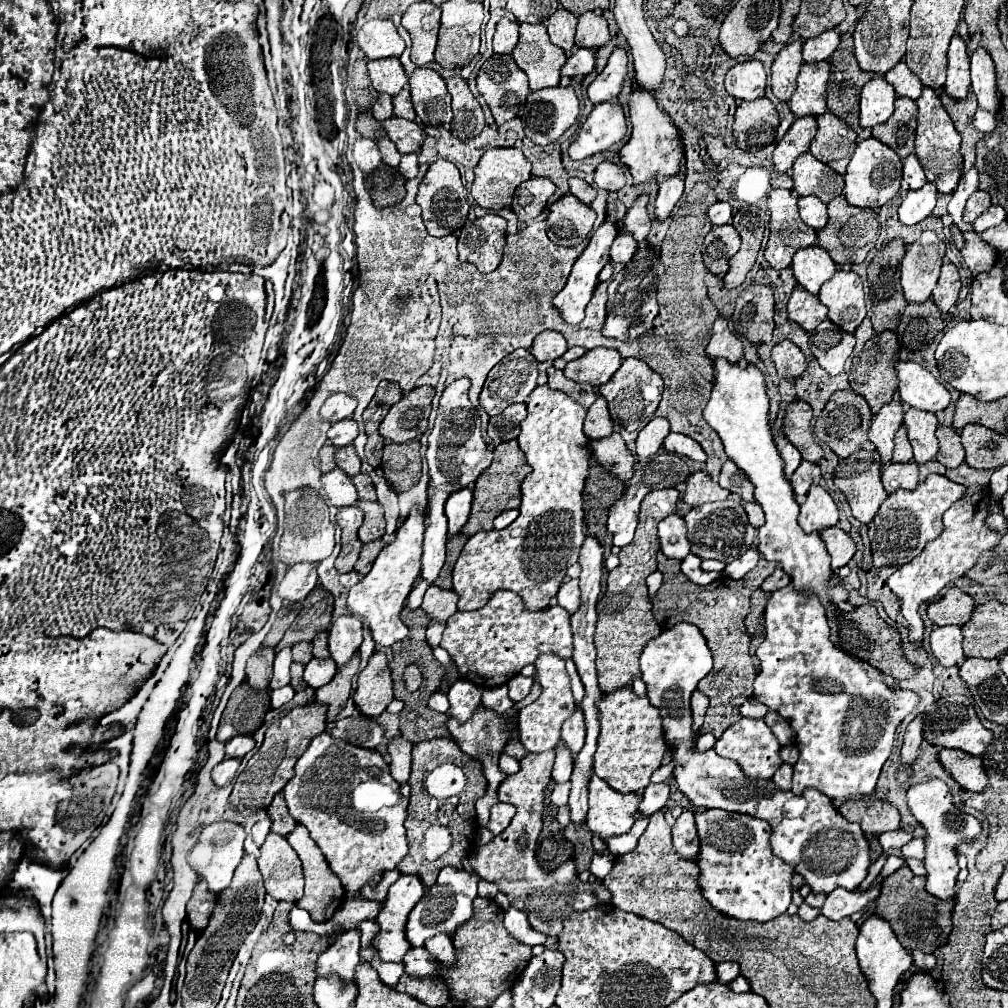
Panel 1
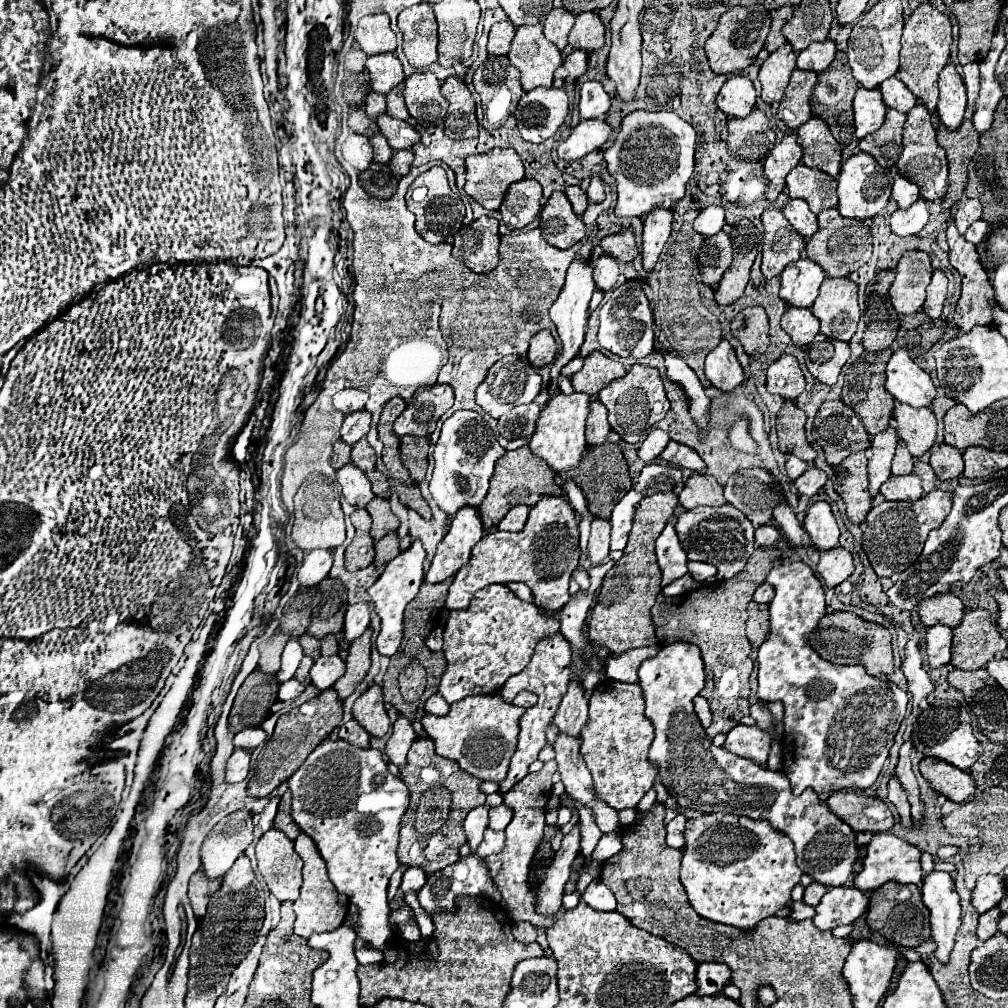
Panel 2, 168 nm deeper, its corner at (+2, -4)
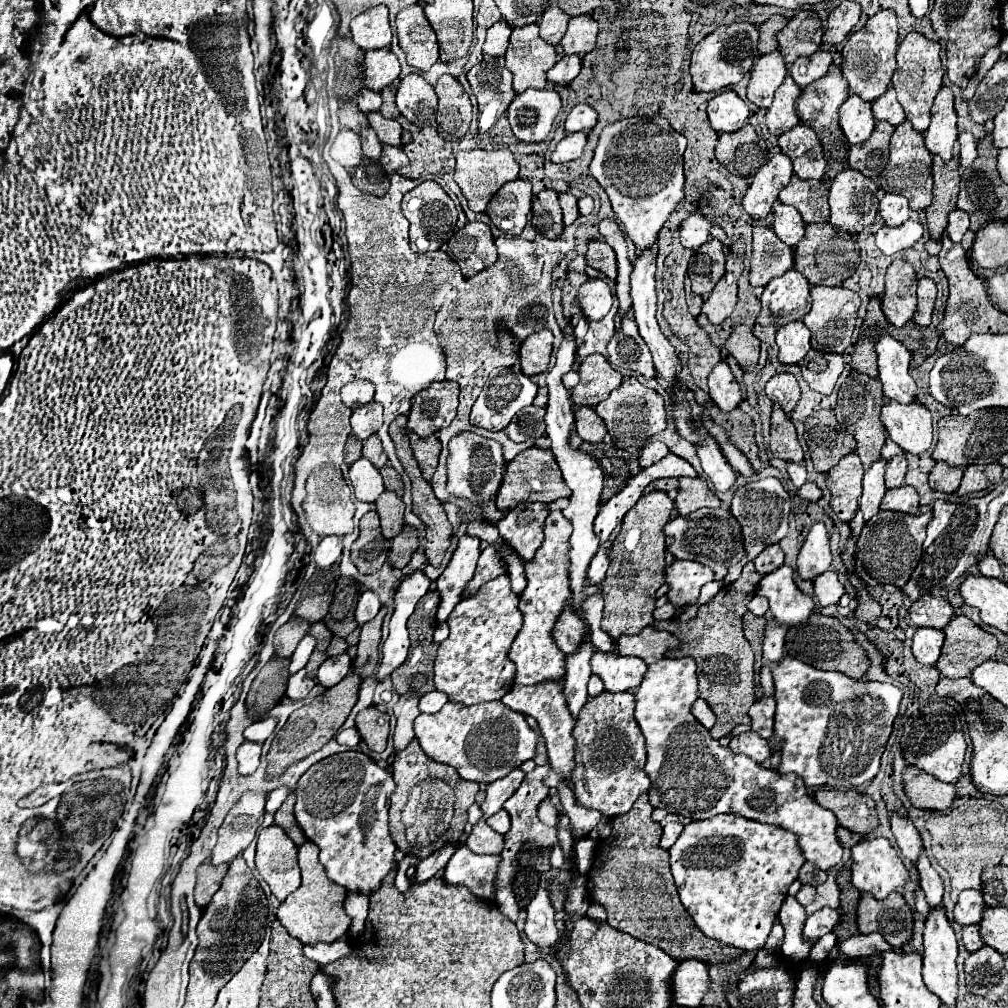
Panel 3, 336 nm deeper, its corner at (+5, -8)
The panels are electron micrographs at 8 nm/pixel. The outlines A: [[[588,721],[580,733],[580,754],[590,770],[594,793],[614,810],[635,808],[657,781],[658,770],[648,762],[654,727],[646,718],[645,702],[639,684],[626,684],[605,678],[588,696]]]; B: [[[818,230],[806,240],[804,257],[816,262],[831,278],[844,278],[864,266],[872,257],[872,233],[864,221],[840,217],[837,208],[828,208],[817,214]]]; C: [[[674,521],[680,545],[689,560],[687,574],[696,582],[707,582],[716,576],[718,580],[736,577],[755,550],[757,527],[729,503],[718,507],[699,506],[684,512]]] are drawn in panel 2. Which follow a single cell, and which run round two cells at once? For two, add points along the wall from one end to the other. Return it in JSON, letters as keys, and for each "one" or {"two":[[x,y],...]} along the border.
{"A":"one","B":"one","C":{"two":[[689,561],[699,560],[711,563],[715,567],[717,575]]}}

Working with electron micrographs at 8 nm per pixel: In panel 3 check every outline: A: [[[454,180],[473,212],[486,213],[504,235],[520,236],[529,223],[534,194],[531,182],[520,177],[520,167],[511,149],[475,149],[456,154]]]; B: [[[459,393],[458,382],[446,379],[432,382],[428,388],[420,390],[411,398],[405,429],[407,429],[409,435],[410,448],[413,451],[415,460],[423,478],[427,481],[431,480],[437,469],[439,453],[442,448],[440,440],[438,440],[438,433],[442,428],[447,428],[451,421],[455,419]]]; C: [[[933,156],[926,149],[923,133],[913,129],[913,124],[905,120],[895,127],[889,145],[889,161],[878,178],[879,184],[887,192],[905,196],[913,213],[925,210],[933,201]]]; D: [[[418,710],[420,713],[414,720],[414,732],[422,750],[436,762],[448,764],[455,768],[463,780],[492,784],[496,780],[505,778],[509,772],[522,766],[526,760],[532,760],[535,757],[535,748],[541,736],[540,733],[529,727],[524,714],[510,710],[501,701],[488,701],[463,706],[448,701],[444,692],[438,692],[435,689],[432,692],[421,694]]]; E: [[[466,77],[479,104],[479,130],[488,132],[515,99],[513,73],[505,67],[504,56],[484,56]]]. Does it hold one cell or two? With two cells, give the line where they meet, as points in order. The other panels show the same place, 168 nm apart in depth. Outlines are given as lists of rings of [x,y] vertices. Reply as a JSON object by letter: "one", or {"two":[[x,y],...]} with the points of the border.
{"A":{"two":[[519,177],[517,176],[507,182],[492,197],[485,208],[486,212]]},"B":{"two":[[408,433],[413,432],[422,437],[432,434],[437,435]]},"C":"one","D":{"two":[[447,700],[434,713],[420,713]]},"E":"one"}

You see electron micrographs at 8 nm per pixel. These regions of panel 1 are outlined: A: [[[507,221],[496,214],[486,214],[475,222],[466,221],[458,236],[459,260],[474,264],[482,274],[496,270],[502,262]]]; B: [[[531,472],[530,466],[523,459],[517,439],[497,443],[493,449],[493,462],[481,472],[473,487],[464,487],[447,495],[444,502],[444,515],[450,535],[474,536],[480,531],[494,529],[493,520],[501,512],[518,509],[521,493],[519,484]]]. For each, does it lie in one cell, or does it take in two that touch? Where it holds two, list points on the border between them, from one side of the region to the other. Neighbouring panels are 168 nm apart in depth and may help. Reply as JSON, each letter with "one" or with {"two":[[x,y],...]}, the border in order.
{"A":"one","B":{"two":[[472,488],[469,514],[459,530],[460,532]]}}

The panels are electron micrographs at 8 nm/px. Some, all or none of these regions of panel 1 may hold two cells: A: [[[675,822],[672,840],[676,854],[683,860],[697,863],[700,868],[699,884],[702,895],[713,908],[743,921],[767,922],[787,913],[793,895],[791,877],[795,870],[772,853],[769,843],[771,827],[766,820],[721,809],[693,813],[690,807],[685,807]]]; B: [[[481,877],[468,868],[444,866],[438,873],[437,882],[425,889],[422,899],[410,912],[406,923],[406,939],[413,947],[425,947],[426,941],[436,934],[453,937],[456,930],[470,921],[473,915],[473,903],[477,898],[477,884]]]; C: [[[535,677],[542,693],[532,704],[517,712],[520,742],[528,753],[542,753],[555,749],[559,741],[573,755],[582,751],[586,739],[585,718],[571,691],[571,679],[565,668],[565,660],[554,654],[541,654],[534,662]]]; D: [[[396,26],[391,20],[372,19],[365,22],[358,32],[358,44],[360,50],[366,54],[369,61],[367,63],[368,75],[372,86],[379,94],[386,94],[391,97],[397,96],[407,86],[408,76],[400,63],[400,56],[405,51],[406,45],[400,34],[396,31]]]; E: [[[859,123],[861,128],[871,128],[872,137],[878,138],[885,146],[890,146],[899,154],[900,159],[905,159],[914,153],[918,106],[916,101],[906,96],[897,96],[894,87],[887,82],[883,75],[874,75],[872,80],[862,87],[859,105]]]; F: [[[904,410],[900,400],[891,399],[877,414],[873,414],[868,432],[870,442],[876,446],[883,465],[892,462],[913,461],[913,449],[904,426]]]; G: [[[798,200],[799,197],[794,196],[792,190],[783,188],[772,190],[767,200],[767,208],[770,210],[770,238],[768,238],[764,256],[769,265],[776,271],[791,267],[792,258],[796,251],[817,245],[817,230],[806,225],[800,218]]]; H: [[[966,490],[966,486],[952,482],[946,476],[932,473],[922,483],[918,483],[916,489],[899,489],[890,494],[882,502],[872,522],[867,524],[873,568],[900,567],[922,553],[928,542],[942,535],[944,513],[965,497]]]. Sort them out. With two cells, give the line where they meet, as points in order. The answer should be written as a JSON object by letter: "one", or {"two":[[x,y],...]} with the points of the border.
{"A":{"two":[[695,813],[694,823],[699,840],[697,862]]},"B":"one","C":{"two":[[577,706],[561,726],[561,740]]},"D":{"two":[[398,58],[391,56],[368,60]]},"E":{"two":[[897,96],[894,100],[893,111],[889,117],[871,128]]},"F":{"two":[[902,422],[893,437],[891,460]]},"G":"one","H":"one"}

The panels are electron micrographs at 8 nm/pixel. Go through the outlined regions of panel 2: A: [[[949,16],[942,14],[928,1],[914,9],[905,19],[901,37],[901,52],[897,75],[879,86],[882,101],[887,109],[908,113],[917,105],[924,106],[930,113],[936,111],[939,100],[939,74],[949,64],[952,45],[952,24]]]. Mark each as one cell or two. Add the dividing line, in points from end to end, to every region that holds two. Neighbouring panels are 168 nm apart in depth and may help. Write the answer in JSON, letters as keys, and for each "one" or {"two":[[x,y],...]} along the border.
{"A":{"two":[[897,74],[903,85],[916,99],[917,104]]}}

